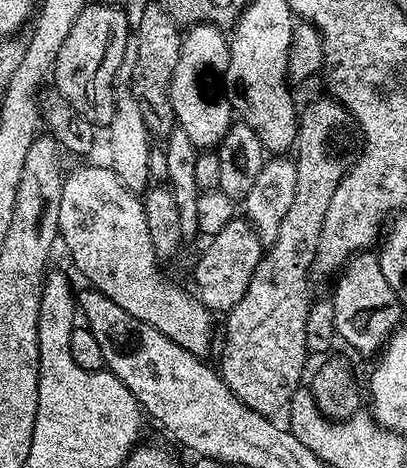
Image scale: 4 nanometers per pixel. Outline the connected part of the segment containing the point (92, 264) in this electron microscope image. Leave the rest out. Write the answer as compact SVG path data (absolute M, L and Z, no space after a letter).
M93 163L86 164L85 169L78 169L63 178L61 206L59 208L58 223L60 224L59 240L68 248L76 269L88 280L87 284L102 295L106 295L122 311L130 311L134 319L142 319L150 323L162 335L166 335L178 347L186 347L196 357L207 358L208 352L218 341L218 333L212 330L208 322L210 310L201 303L191 292L179 289L172 281L167 281L160 274L158 258L154 251L154 243L150 243L150 230L146 228L144 202L137 194L132 193L121 182L114 171L103 169Z

